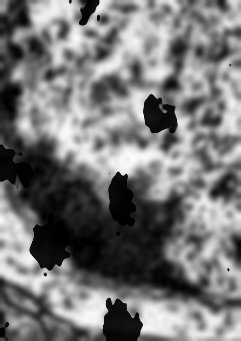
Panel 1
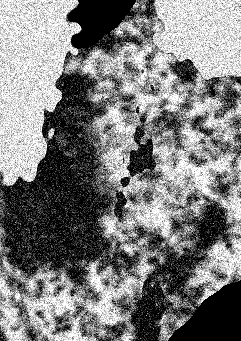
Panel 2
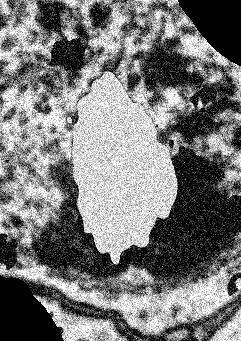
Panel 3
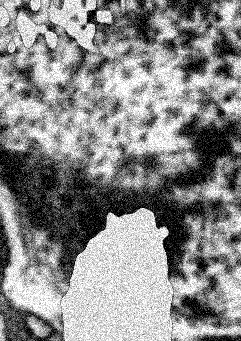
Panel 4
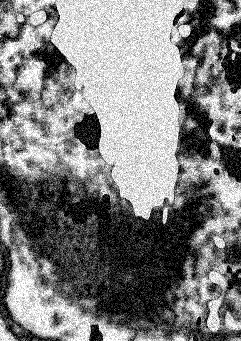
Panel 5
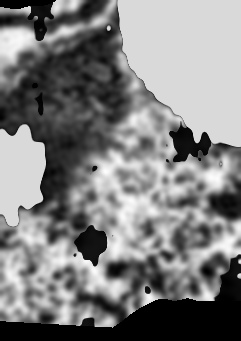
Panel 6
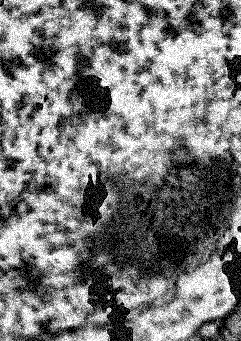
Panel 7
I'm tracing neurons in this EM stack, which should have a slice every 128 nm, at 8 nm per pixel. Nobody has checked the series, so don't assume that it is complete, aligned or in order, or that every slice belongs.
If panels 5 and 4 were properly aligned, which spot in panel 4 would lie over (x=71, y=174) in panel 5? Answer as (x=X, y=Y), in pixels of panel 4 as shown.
(x=65, y=159)

